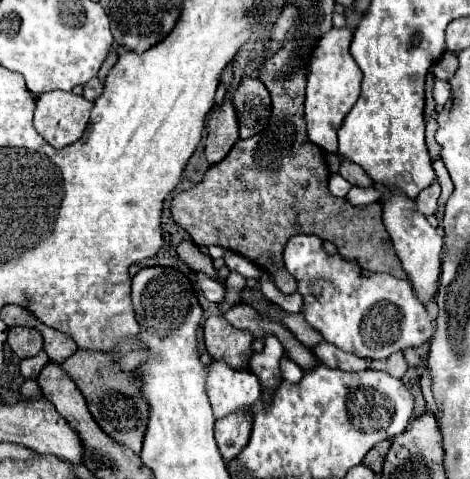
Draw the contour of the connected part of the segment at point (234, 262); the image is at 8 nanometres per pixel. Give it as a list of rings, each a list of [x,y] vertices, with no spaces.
[[[227,250],[227,256],[225,256],[225,264],[227,264],[229,270],[239,272],[239,274],[245,276],[245,278],[255,278],[255,280],[259,280],[259,276],[261,276],[261,270],[259,270],[255,264],[251,264],[247,258],[243,258],[243,256],[239,256],[239,254],[233,254],[233,252],[229,252],[229,250]]]

